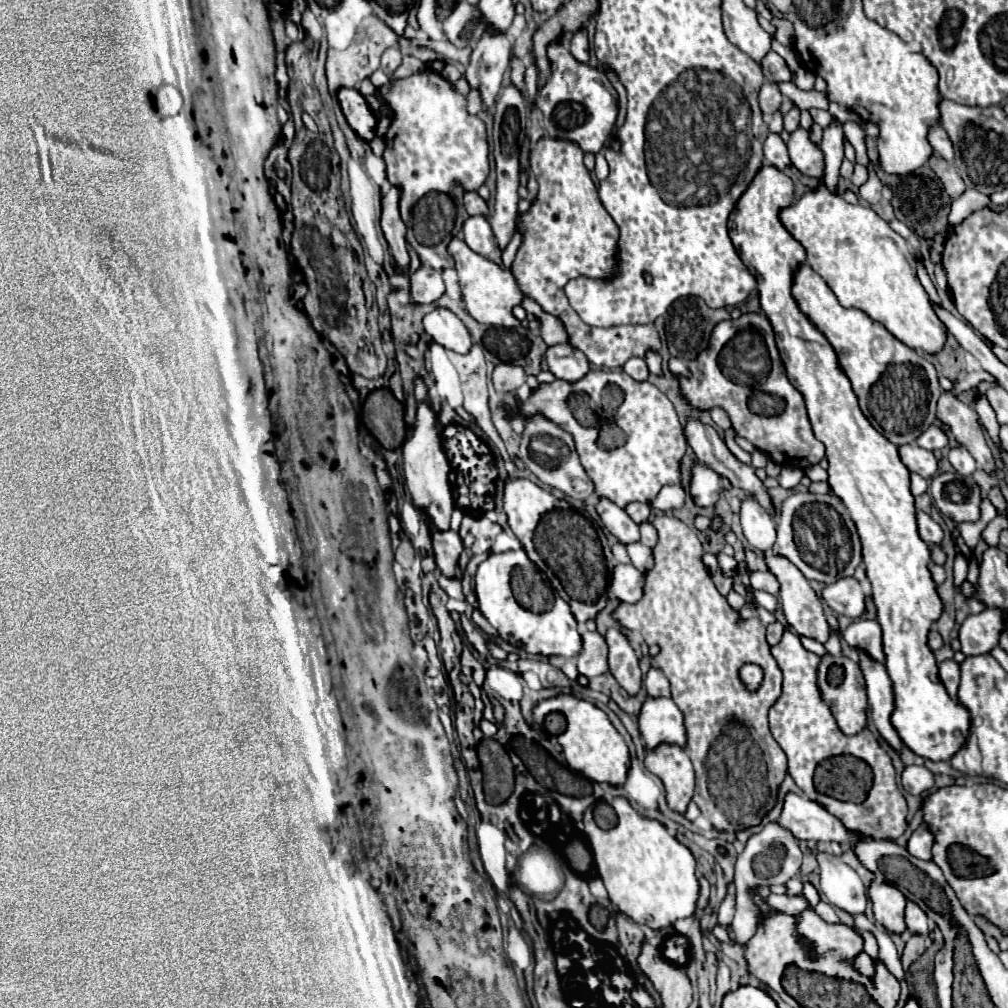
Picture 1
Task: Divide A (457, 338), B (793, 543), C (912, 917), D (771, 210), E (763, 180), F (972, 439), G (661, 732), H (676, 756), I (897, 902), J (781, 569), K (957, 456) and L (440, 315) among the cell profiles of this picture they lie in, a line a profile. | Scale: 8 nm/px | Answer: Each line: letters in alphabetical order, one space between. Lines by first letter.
A L
B
C
D E
F
G
H
I
J
K

